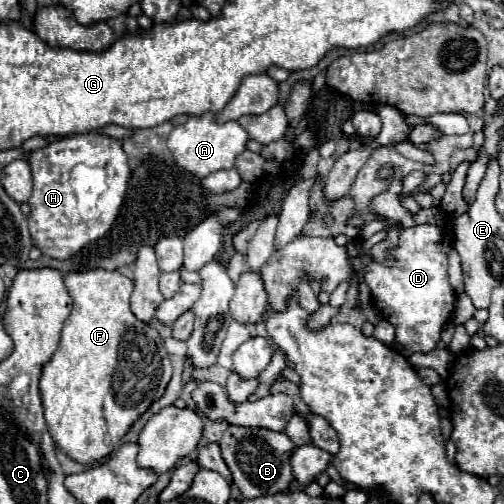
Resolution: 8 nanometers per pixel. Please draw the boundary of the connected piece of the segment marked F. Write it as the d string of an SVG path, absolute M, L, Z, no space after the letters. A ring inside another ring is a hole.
M95 269L95 271L85 271L85 273L67 273L65 275L65 287L69 291L69 295L73 297L73 309L69 313L69 317L65 319L63 323L63 329L61 329L61 343L57 347L57 351L53 353L51 361L43 367L43 375L41 375L41 399L43 399L43 407L45 407L45 421L47 421L47 429L53 437L53 441L57 443L57 447L71 459L75 459L77 463L95 463L103 457L107 457L115 447L117 443L123 439L123 435L129 431L129 427L151 407L153 401L161 399L161 395L165 393L165 387L171 379L171 361L169 361L169 355L165 351L165 345L163 345L163 339L159 335L159 331L153 327L153 325L147 325L143 321L139 321L133 311L129 309L129 297L133 293L133 281L127 279L123 273L119 271L103 271L103 269Z

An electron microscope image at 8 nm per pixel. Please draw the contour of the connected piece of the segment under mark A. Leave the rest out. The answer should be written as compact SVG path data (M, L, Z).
M207 111L203 115L191 115L185 123L177 125L171 135L167 137L167 147L175 157L175 163L189 171L191 175L203 179L215 171L221 169L233 169L235 157L245 151L249 135L247 131L237 123L237 121L227 121L227 123L217 123L215 117Z

